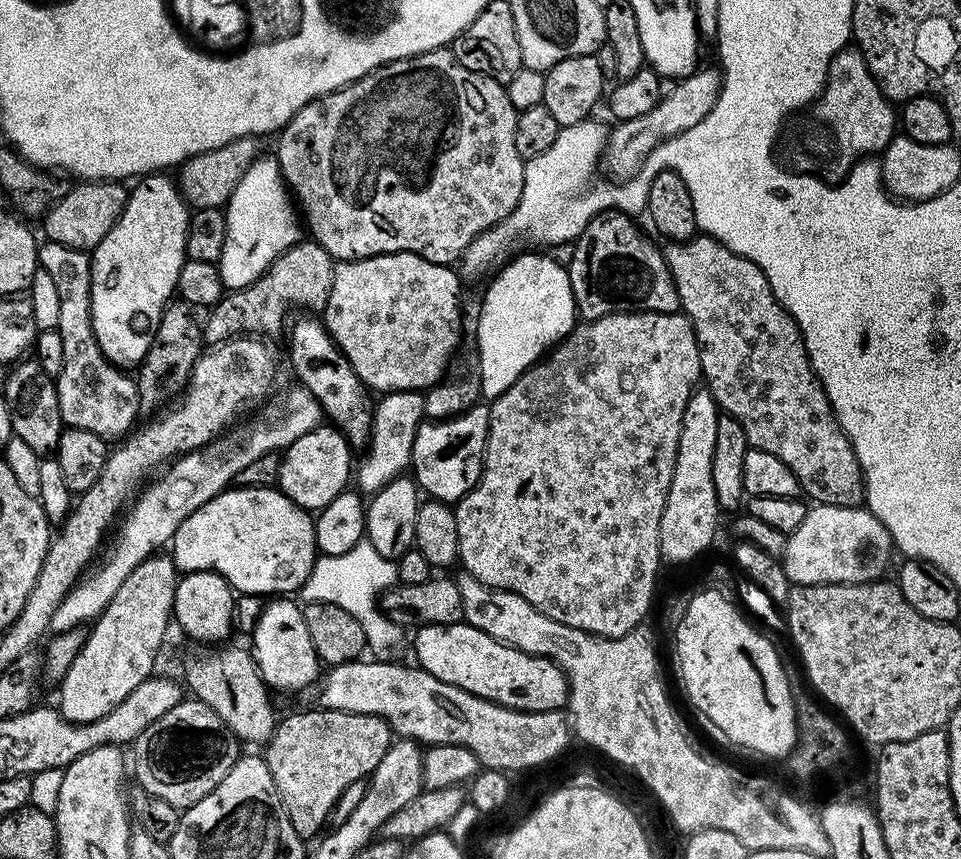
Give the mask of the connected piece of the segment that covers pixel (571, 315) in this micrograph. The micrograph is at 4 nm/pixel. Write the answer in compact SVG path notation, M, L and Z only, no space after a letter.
M528 252L525 256L516 256L489 284L488 289L484 292L484 301L480 304L480 317L476 320L476 348L480 351L480 372L478 371L478 379L480 381L480 395L485 401L491 402L497 396L502 395L510 386L514 386L514 382L518 379L527 368L532 367L551 349L560 343L578 323L578 313L576 311L576 303L574 302L574 294L570 286L570 278L568 277L568 269L563 263L559 264L556 260L551 260L548 256L539 256L536 252Z

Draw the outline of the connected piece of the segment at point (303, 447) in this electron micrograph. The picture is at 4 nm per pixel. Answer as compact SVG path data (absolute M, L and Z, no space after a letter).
M321 426L302 434L302 438L295 440L289 448L283 449L280 458L279 491L289 496L302 509L325 508L349 487L350 477L354 472L352 455L352 445L335 426Z

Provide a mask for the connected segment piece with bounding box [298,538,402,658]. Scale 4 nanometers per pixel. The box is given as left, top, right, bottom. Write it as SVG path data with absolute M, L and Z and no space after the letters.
M365 538L358 542L358 546L354 546L354 550L346 550L346 554L320 556L306 582L299 588L298 596L301 601L309 604L326 602L342 606L346 614L354 614L366 634L367 647L371 651L373 648L377 657L384 658L399 646L402 628L380 611L378 601L396 583L395 563L382 558L382 554L378 554L378 550L374 550L374 546Z

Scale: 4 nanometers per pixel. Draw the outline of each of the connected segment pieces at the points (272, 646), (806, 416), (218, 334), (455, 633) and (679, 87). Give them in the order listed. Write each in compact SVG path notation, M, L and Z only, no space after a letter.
M269 599L264 605L258 626L250 634L250 651L256 660L260 677L269 689L281 688L284 692L296 692L299 688L310 687L312 683L313 687L322 672L322 662L316 657L314 642L310 642L301 605L293 600Z
M697 234L690 240L669 243L667 247L663 249L664 261L668 263L672 281L678 290L680 308L696 331L696 341L700 351L700 374L703 383L706 385L706 391L716 400L716 407L720 409L723 415L738 418L738 426L742 426L742 430L746 430L746 438L751 447L766 450L770 454L774 454L774 458L782 458L782 462L786 462L786 466L790 466L794 478L798 478L801 493L809 501L816 504L837 504L843 508L855 508L863 505L865 503L864 472L860 469L860 463L854 454L854 446L848 440L848 436L842 430L840 423L837 422L836 416L832 412L832 403L828 401L826 390L816 379L816 372L812 369L812 364L808 360L808 351L794 318L774 298L774 290L770 290L770 282L766 282L766 274L762 274L762 270L758 270L758 266L754 266L754 262L734 254L722 242L718 242L712 236Z
M311 238L301 239L299 242L293 244L291 248L288 248L286 251L284 251L282 255L280 255L278 259L276 259L274 263L272 263L271 266L268 267L268 269L266 269L266 271L262 273L262 275L258 279L255 280L253 284L247 284L245 288L237 288L235 290L229 291L227 294L222 295L222 297L220 297L220 300L217 301L216 304L213 304L213 306L211 306L210 311L207 313L209 314L208 321L205 319L202 324L202 331L204 333L205 341L207 341L209 345L215 346L217 344L223 344L226 340L235 340L238 336L246 336L249 334L259 334L264 338L269 338L268 336L276 336L280 331L283 330L284 319L287 318L288 311L290 311L291 308L304 308L300 310L307 310L312 314L323 313L326 302L330 298L330 290L334 286L335 273L336 269L334 267L332 255L330 255L328 251L322 247L321 244L317 244L315 240Z
M466 623L417 627L416 660L434 678L520 712L554 712L568 702L568 679L547 656L531 656Z
M699 67L689 76L679 79L669 93L661 97L658 106L639 118L619 121L607 135L601 155L601 169L616 180L631 179L639 172L640 165L658 145L670 137L686 130L707 118L717 104L723 84L723 71L718 67Z

